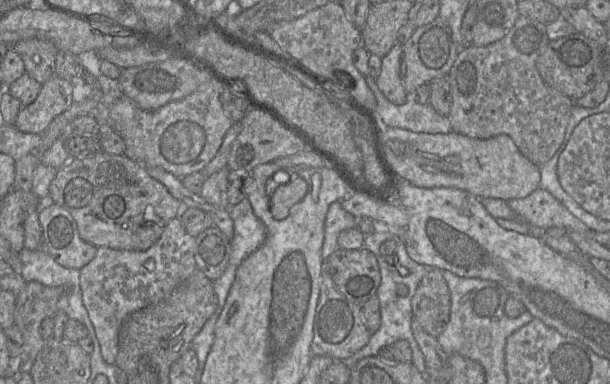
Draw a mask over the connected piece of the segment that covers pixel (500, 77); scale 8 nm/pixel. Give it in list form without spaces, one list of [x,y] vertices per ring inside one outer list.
[[[519,16],[502,39],[484,47],[470,44],[459,51],[447,75],[452,94],[448,115],[452,131],[477,139],[507,134],[520,152],[538,166],[542,166],[553,157],[564,140],[571,112],[576,103],[547,85],[537,70],[537,58],[550,43],[546,25],[537,20]]]

